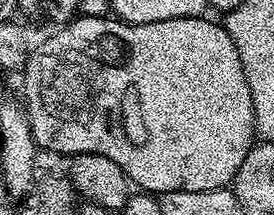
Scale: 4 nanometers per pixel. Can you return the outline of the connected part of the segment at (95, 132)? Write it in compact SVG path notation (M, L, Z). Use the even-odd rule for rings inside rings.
M83 16L56 27L55 33L44 44L34 45L28 55L26 64L21 69L23 76L23 100L27 121L31 127L31 137L35 140L36 149L55 150L68 158L81 154L101 154L113 158L117 166L127 175L136 189L152 194L180 192L189 190L217 190L226 188L232 183L234 176L245 161L252 145L256 143L255 119L253 118L253 94L249 90L249 82L245 82L245 70L241 66L241 54L237 54L237 46L233 46L233 38L222 23L214 24L203 16L186 16L185 18L169 18L165 22L149 22L148 24L126 24L118 18L106 20L103 16Z

